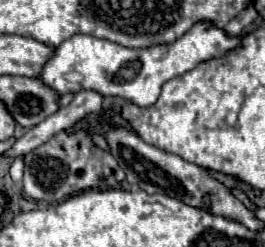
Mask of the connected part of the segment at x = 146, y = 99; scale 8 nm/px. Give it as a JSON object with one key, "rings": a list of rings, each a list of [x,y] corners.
{"rings":[[[208,20],[196,22],[188,32],[170,44],[156,44],[150,48],[126,48],[110,40],[76,34],[56,48],[54,58],[48,60],[42,70],[42,80],[58,94],[92,88],[102,96],[122,96],[136,102],[138,106],[150,106],[158,100],[160,86],[166,80],[196,68],[204,60],[226,56],[238,44],[238,38],[228,36],[224,28]]]}

